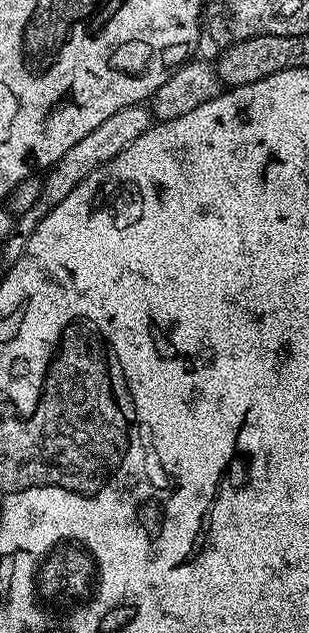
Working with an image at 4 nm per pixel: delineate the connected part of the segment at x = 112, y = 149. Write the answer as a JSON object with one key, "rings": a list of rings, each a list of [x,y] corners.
{"rings":[[[145,104],[128,106],[115,112],[115,116],[107,116],[107,120],[103,120],[103,124],[99,124],[99,128],[95,128],[95,132],[87,132],[87,136],[83,136],[83,140],[79,140],[79,144],[67,148],[67,152],[63,152],[60,160],[44,175],[44,201],[52,204],[63,200],[63,196],[67,196],[67,192],[74,190],[87,176],[91,176],[91,172],[95,172],[95,168],[99,168],[107,160],[119,156],[119,152],[123,152],[123,148],[127,148],[127,144],[131,144],[139,136],[143,136],[143,132],[147,132],[150,125],[151,110]]]}

